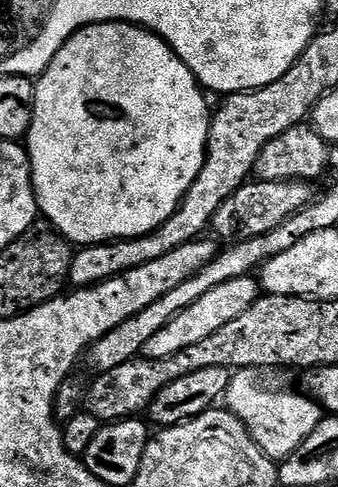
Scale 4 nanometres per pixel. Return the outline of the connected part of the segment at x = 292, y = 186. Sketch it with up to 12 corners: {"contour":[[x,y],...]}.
{"contour":[[306,179],[244,183],[211,234],[236,241],[278,229],[316,201]]}

